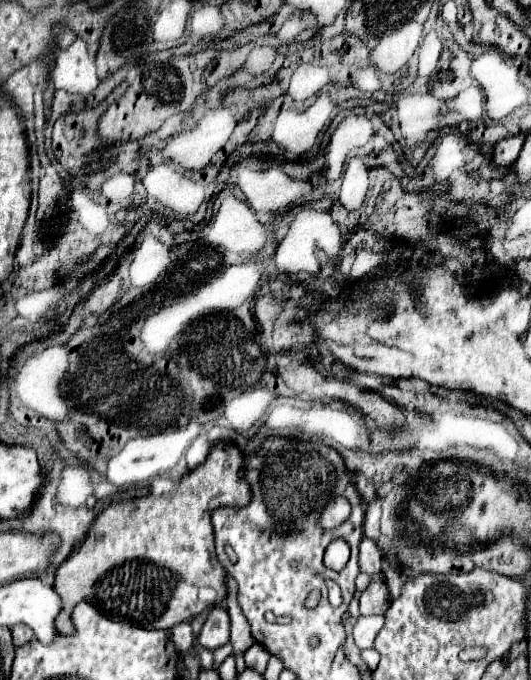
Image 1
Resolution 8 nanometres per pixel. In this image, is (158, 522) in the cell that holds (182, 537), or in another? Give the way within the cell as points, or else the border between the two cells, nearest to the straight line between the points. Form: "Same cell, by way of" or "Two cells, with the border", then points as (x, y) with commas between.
Same cell, by way of (166, 533)

